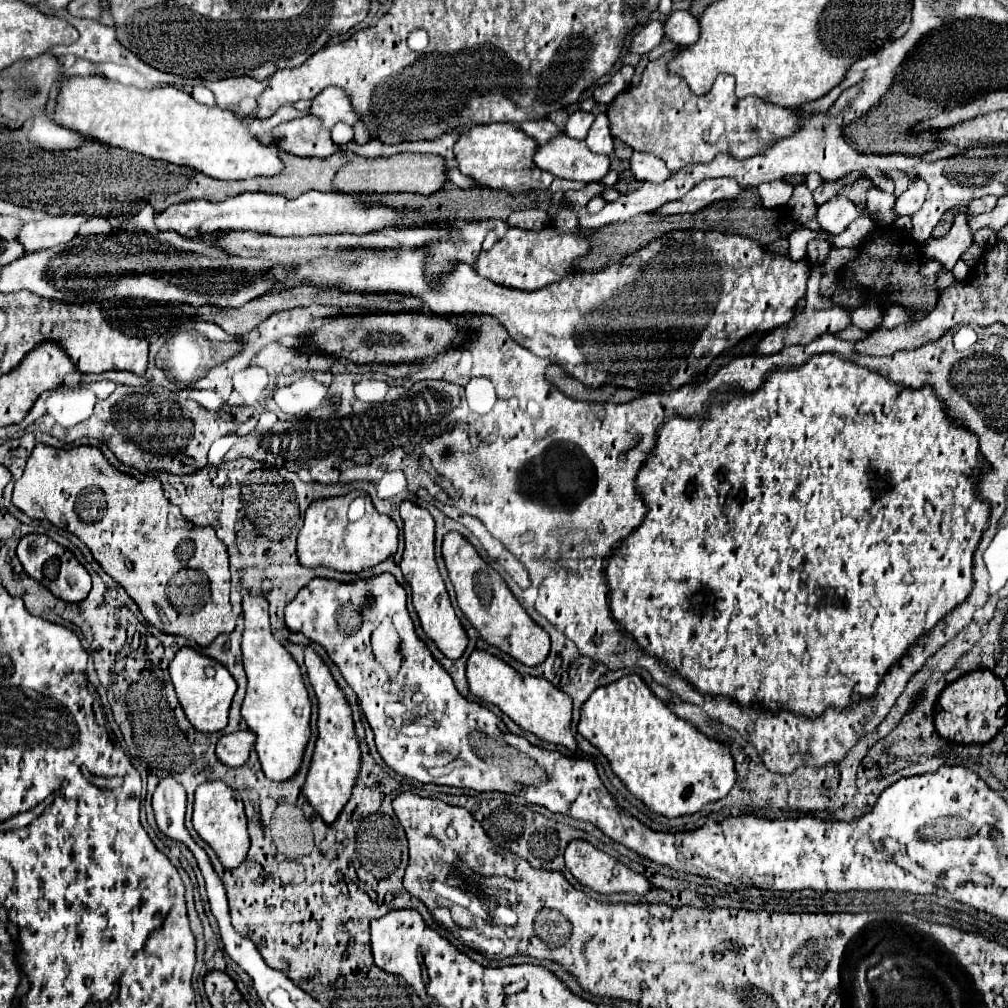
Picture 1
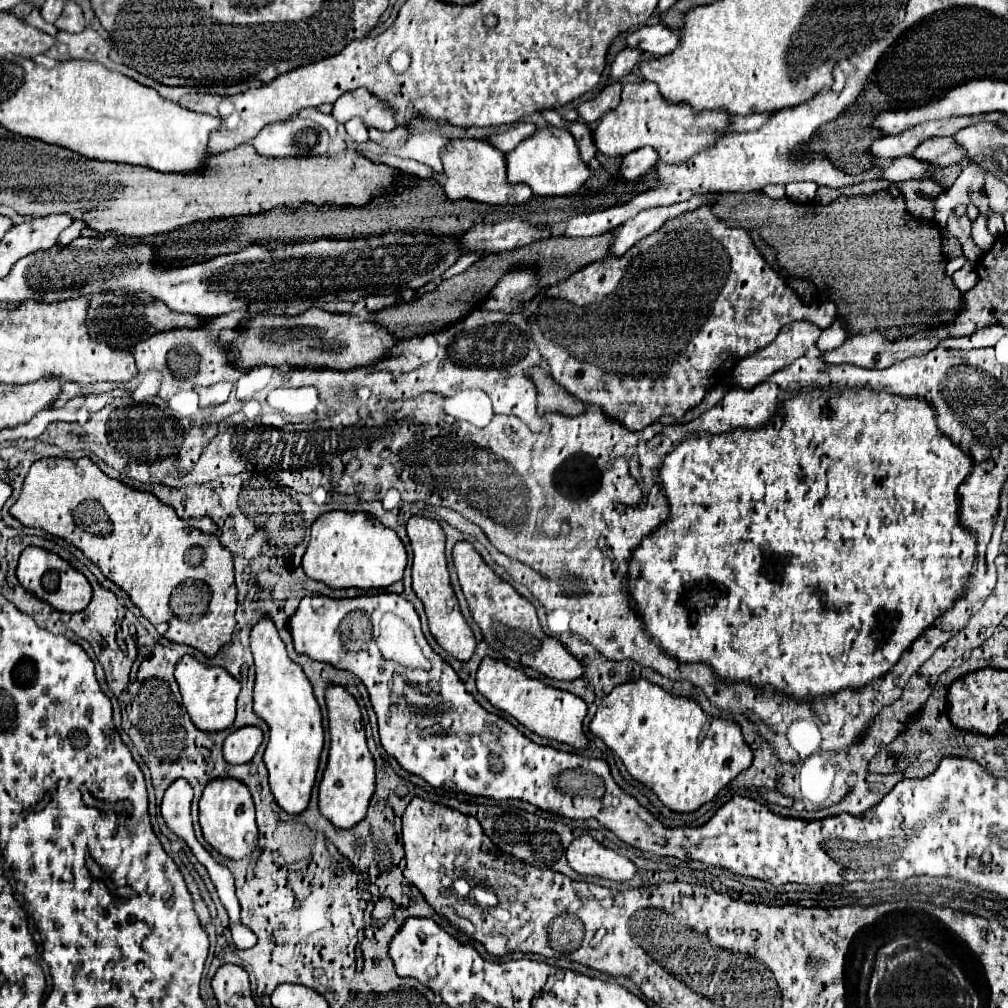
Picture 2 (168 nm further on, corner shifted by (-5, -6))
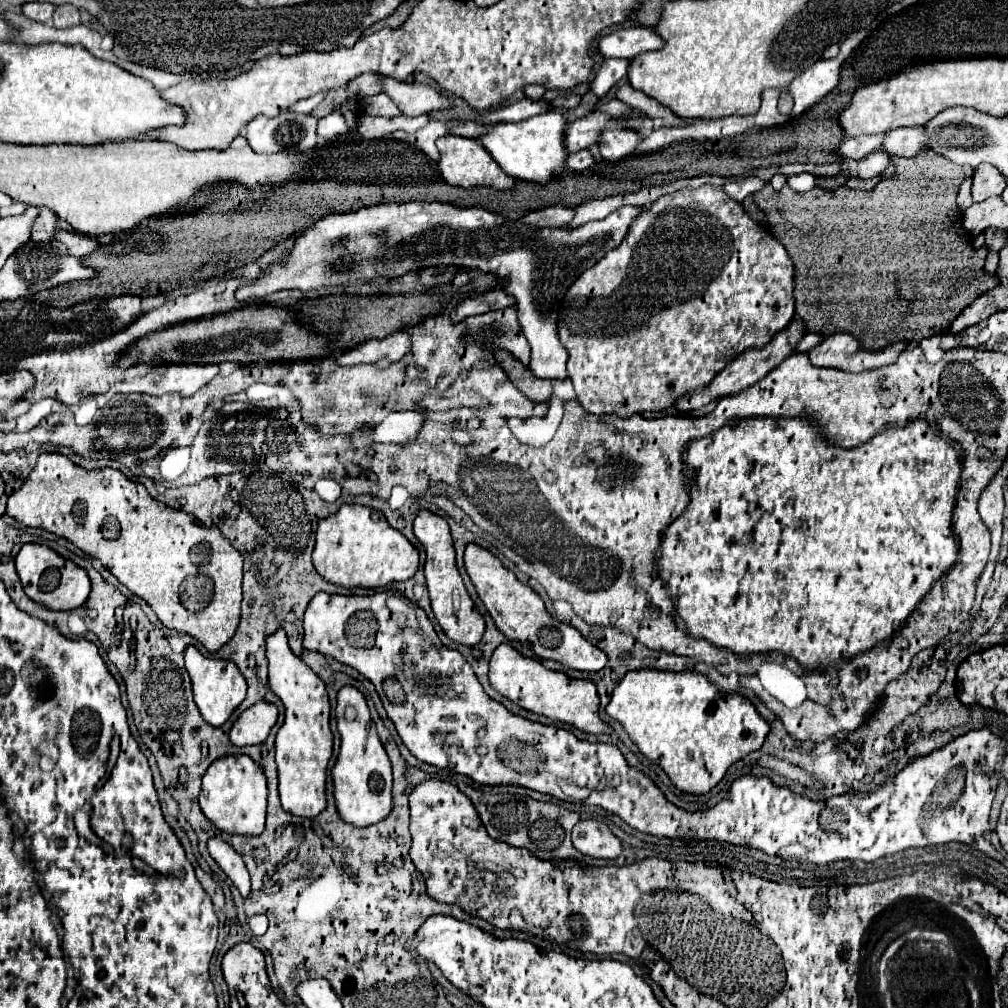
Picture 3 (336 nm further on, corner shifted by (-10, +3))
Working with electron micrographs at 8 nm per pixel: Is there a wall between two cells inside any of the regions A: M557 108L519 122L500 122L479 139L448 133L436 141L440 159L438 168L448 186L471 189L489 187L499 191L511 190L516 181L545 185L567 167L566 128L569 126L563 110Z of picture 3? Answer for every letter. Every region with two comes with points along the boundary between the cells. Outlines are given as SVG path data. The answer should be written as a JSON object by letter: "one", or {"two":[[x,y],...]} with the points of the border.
{"A":{"two":[[479,139],[480,144],[494,161],[516,180]]}}

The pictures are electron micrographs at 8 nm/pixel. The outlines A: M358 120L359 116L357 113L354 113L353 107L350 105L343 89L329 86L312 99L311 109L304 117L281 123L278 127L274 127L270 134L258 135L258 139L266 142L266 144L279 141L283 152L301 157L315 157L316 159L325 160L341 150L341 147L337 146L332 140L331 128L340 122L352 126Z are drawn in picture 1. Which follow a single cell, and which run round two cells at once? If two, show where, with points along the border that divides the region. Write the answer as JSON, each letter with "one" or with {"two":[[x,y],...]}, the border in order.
{"A":{"two":[[307,113],[312,114],[329,130]]}}

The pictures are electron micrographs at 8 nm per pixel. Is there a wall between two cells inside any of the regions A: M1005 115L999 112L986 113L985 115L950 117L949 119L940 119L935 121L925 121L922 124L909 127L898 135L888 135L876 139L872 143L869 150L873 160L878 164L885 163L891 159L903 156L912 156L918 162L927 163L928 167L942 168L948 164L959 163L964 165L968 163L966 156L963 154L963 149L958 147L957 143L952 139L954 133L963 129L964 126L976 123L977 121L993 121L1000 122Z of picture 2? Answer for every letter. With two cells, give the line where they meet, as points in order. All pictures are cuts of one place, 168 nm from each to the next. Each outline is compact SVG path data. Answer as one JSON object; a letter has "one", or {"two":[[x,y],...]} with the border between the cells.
{"A":{"two":[[950,136],[930,136],[924,139],[912,151],[911,155]]}}

